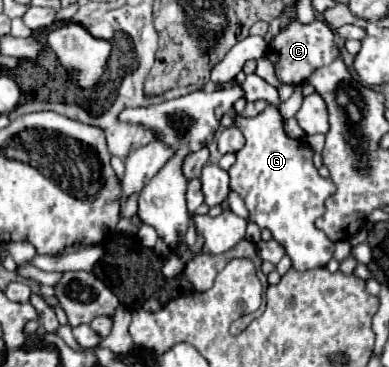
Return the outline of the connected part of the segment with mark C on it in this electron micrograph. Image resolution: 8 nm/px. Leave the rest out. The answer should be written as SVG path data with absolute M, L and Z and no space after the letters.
M316 20L312 24L300 24L300 22L290 22L288 28L284 28L268 46L266 56L270 58L270 62L276 68L276 76L280 82L284 84L302 84L306 82L306 78L320 66L330 64L334 58L340 56L340 48L334 42L334 32L330 30L330 26L326 26L326 22Z

